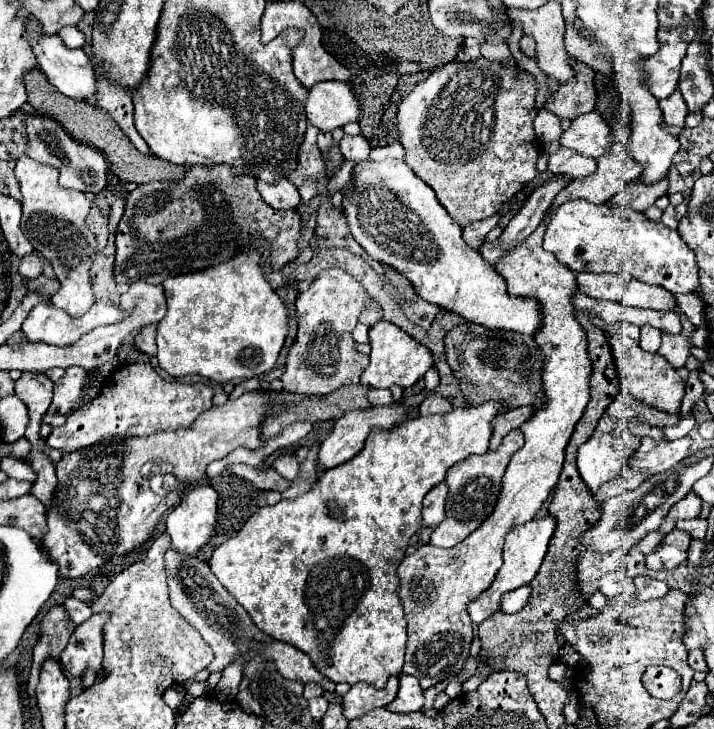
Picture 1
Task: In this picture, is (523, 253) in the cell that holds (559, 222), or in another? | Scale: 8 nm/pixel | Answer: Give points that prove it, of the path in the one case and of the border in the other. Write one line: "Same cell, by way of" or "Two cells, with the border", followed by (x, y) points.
Two cells, with the border (547, 218), (546, 231), (543, 237), (543, 249), (554, 254), (562, 264), (565, 264), (576, 275)

